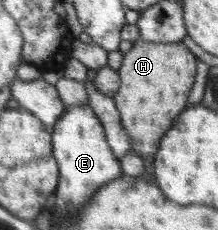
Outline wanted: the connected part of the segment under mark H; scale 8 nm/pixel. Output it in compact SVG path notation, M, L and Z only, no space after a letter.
M140 39L123 53L117 72L122 84L114 100L131 137L131 149L142 159L152 159L159 149L159 141L178 119L179 113L184 111L182 107L186 105L198 72L197 57L182 41L158 43Z

